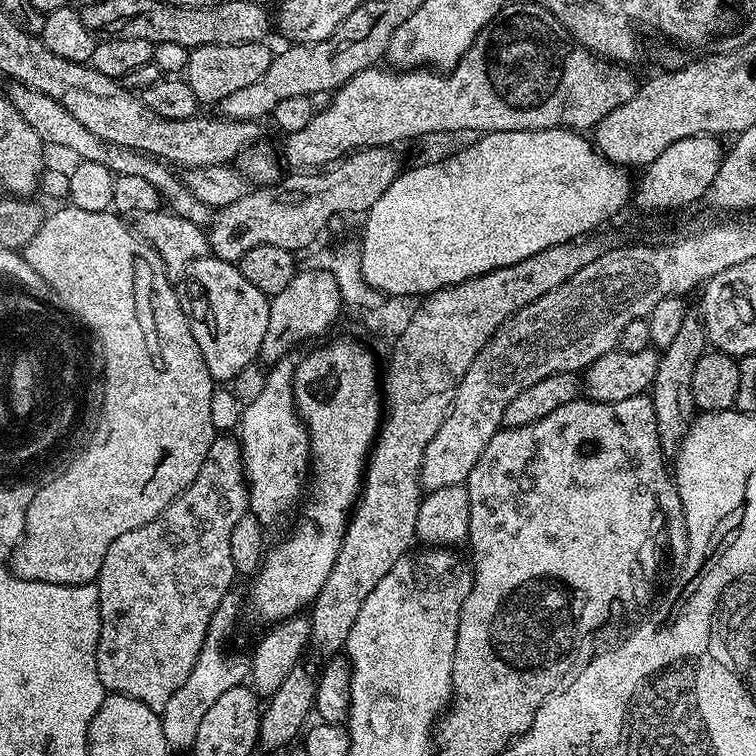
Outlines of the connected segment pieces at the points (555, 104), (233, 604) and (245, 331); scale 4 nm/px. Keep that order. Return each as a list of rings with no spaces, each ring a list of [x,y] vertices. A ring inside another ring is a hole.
[[[509,2],[501,12],[494,17],[491,22],[485,26],[485,28],[476,36],[476,40],[470,46],[470,50],[466,53],[466,55],[458,61],[455,68],[451,69],[447,74],[441,74],[436,70],[400,70],[393,74],[387,67],[384,66],[373,66],[367,68],[366,70],[362,70],[358,74],[354,74],[354,78],[350,78],[342,85],[341,88],[337,88],[335,92],[331,93],[328,105],[325,106],[324,109],[313,111],[312,117],[310,118],[310,122],[306,122],[306,126],[302,130],[298,130],[297,132],[289,132],[287,135],[283,137],[284,139],[284,156],[289,160],[290,163],[293,164],[293,169],[296,170],[320,170],[325,166],[331,165],[333,162],[339,161],[341,158],[361,149],[361,148],[383,148],[385,146],[397,146],[396,144],[400,144],[403,140],[412,140],[415,136],[424,136],[427,132],[476,132],[472,134],[483,134],[485,132],[537,132],[538,130],[546,130],[547,128],[566,128],[569,130],[592,130],[595,129],[596,124],[598,122],[602,122],[602,118],[606,118],[606,114],[610,114],[610,110],[614,110],[618,106],[622,106],[622,102],[630,102],[630,98],[634,98],[634,94],[636,93],[638,87],[638,80],[635,80],[634,77],[631,76],[630,73],[627,72],[627,67],[621,66],[616,62],[609,62],[607,60],[601,60],[599,56],[591,53],[588,49],[583,48],[582,45],[577,44],[575,42],[569,42],[567,39],[559,40],[556,35],[561,35],[562,29],[560,23],[558,22],[558,18],[554,18],[554,14],[552,12],[546,11],[546,9],[540,5],[539,2],[532,2],[532,4],[516,4],[516,2]]]
[[[229,594],[222,598],[218,610],[214,610],[212,621],[208,627],[208,637],[198,654],[198,662],[194,670],[190,670],[190,678],[174,690],[170,702],[166,702],[164,711],[160,713],[162,722],[162,734],[166,734],[166,742],[169,749],[184,748],[191,749],[192,743],[196,741],[198,725],[202,723],[202,717],[206,715],[206,710],[214,706],[214,702],[221,694],[226,694],[235,684],[244,684],[250,676],[250,660],[247,655],[231,656],[223,648],[224,639],[232,632],[232,627],[236,624],[236,615],[240,612],[240,604]]]
[[[206,255],[200,260],[190,262],[183,269],[184,292],[180,296],[180,304],[188,319],[190,330],[194,334],[194,342],[198,342],[198,350],[202,350],[202,358],[210,370],[213,381],[232,382],[236,375],[251,362],[260,356],[260,347],[266,336],[268,325],[269,297],[262,294],[256,286],[250,286],[239,267],[233,261],[220,260],[217,256]]]

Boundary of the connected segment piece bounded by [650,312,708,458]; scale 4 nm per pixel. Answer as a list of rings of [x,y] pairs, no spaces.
[[[694,312],[685,313],[682,328],[678,330],[670,346],[663,349],[660,355],[658,372],[655,374],[650,389],[660,447],[664,451],[665,457],[675,457],[681,439],[687,434],[688,426],[695,419],[696,407],[692,392],[694,366],[697,365],[698,358],[704,355],[707,348],[707,336],[699,315]]]

